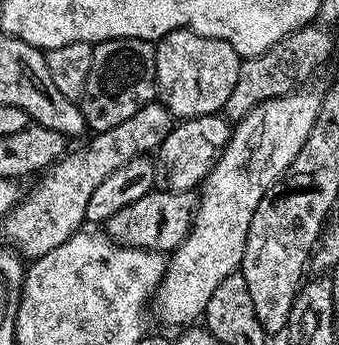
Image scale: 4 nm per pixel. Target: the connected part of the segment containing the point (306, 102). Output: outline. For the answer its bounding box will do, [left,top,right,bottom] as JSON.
[153,92,320,328]

